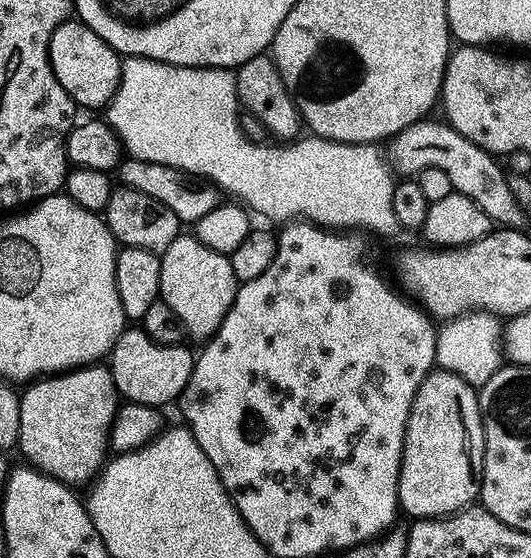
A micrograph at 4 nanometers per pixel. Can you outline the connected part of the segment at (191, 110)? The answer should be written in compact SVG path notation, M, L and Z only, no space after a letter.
M144 57L126 58L121 64L121 84L107 105L108 111L110 129L117 134L122 148L132 158L188 171L224 194L226 191L229 194L226 196L240 201L250 212L258 211L274 219L277 225L304 217L308 222L326 229L360 229L365 233L374 231L377 235L398 234L395 209L391 209L395 175L390 160L380 146L340 143L320 137L301 137L288 145L273 145L277 147L269 147L268 142L252 143L240 129L237 76L230 68L180 67Z

